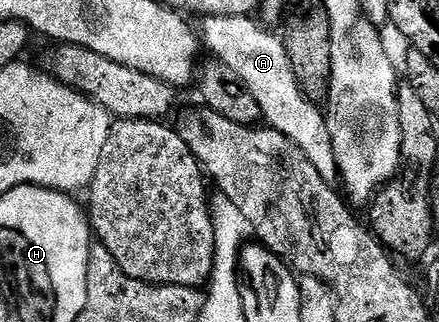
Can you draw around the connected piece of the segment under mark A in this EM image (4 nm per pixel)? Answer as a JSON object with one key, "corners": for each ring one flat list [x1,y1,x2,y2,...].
{"corners":[[203,16,200,23,200,40,210,47,217,63,228,66,236,73,236,78,252,90,256,102,260,102,262,120,292,141,299,150,316,166,316,171,324,182,337,185,339,172,332,137,326,124,323,109,305,96,293,73,291,59,288,58,286,41,281,35,273,36,257,19,250,16]]}

